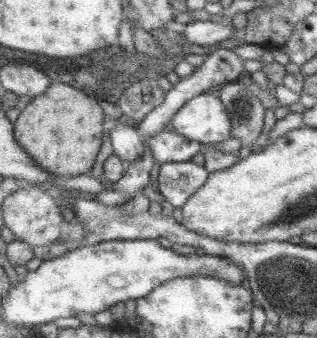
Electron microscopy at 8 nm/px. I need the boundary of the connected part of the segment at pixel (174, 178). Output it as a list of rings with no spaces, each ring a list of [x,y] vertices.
[[[190,160],[161,163],[157,177],[159,193],[172,208],[182,204],[207,178],[207,171]]]

